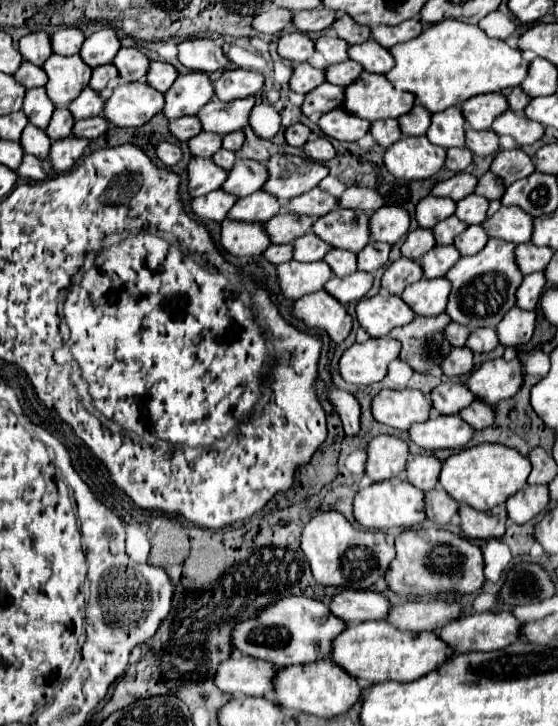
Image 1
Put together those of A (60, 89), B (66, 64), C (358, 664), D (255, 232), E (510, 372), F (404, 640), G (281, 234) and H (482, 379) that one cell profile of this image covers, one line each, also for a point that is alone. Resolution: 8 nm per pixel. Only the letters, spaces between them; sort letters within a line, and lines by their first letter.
A B
C F
D
E H
G

